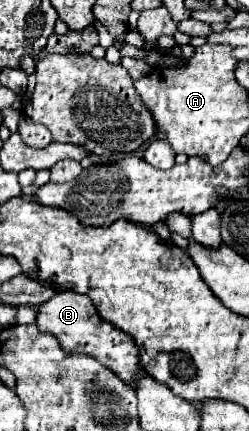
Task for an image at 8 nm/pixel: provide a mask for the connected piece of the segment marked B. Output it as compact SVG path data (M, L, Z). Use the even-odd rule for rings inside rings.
M70 290L56 292L46 304L38 306L36 324L38 324L38 330L54 334L66 352L88 354L96 358L100 364L104 364L106 368L110 368L126 384L134 384L140 372L140 358L138 358L138 348L134 340L130 340L130 336L124 334L114 324L100 320L92 300L86 294L78 294Z

